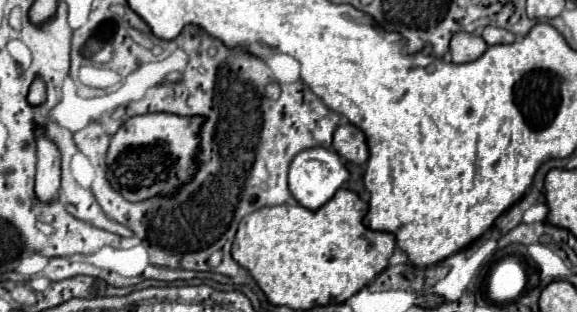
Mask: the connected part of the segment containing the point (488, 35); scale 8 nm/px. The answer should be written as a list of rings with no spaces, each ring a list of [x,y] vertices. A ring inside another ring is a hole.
[[[485,27],[483,31],[483,39],[487,45],[497,45],[497,43],[513,43],[515,35],[507,29],[501,27]]]

